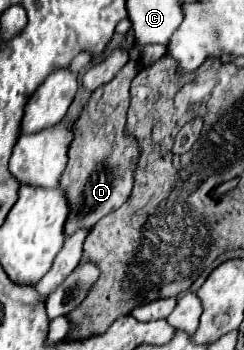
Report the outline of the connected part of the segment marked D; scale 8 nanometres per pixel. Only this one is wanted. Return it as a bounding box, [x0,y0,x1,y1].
[61,61,141,237]

